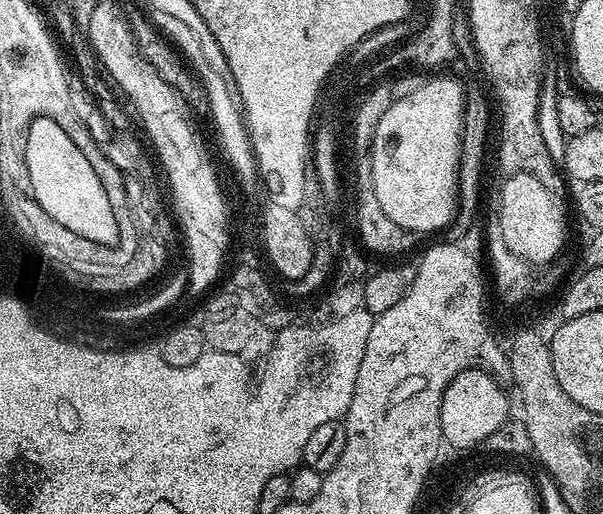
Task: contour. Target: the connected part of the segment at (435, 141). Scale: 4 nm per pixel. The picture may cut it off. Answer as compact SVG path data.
M439 77L430 78L416 92L391 104L375 130L370 154L372 184L376 188L376 200L380 200L380 208L384 208L384 212L388 212L388 216L392 216L392 220L396 220L400 228L408 228L419 235L426 234L429 230L445 231L456 218L464 86L454 78Z

